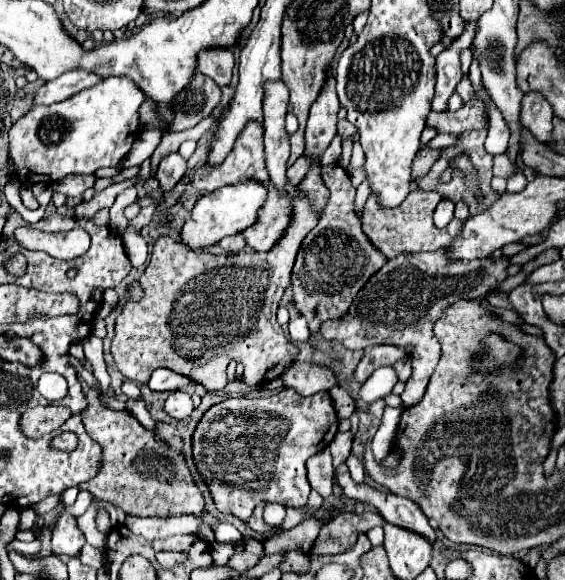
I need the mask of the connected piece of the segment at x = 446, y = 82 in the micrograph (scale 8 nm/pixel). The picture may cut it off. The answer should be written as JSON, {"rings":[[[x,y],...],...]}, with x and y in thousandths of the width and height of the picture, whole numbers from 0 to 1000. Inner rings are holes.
{"rings":[[[828,36],[818,64],[811,64],[786,91],[772,98],[775,109],[775,140],[765,171],[765,191],[793,191],[793,171],[807,157],[807,147],[818,136],[814,122],[814,88],[835,78],[835,64],[842,57],[842,36]]]}

